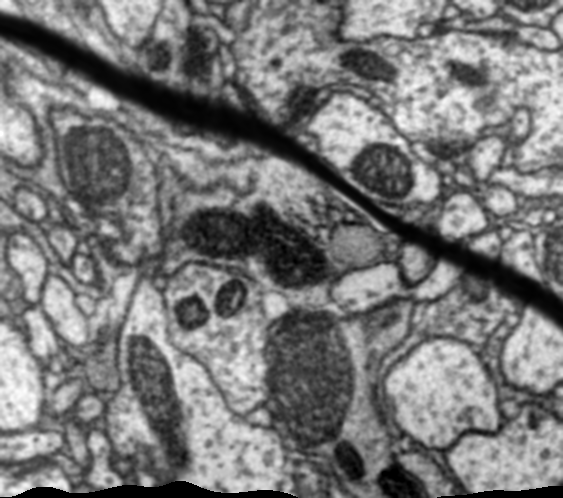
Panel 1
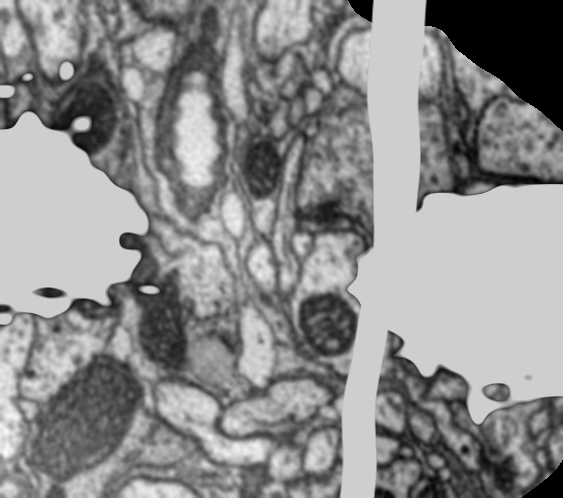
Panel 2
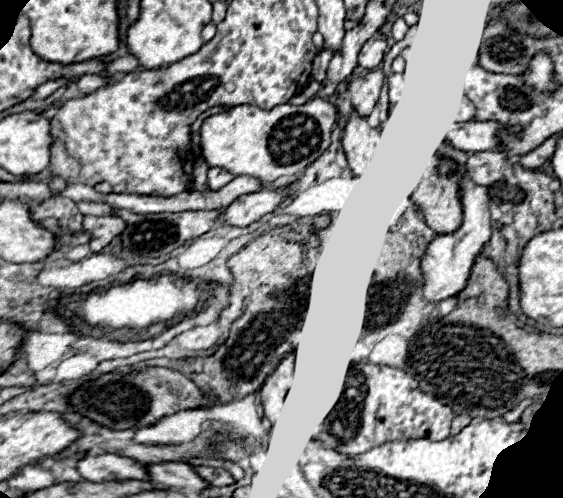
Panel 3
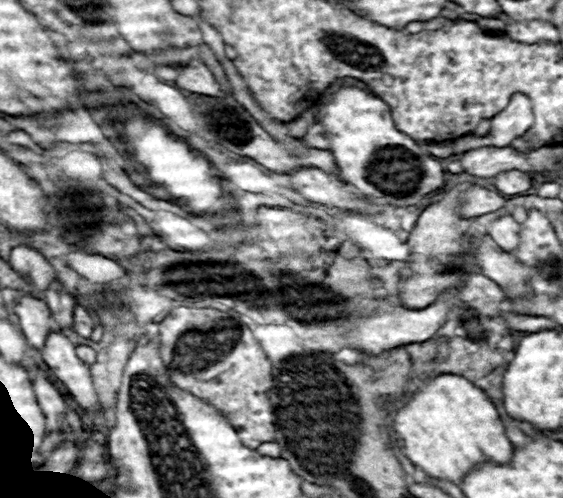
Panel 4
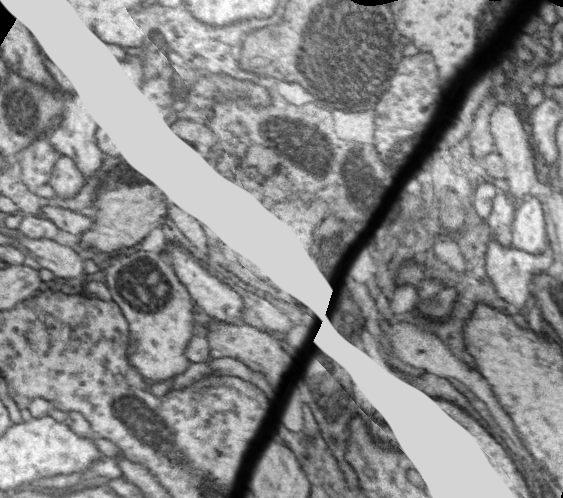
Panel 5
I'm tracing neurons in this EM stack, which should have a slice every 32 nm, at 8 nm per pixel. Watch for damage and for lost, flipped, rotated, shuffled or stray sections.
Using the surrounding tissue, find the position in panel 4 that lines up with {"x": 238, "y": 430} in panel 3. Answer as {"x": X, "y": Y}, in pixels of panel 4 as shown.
{"x": 130, "y": 308}

